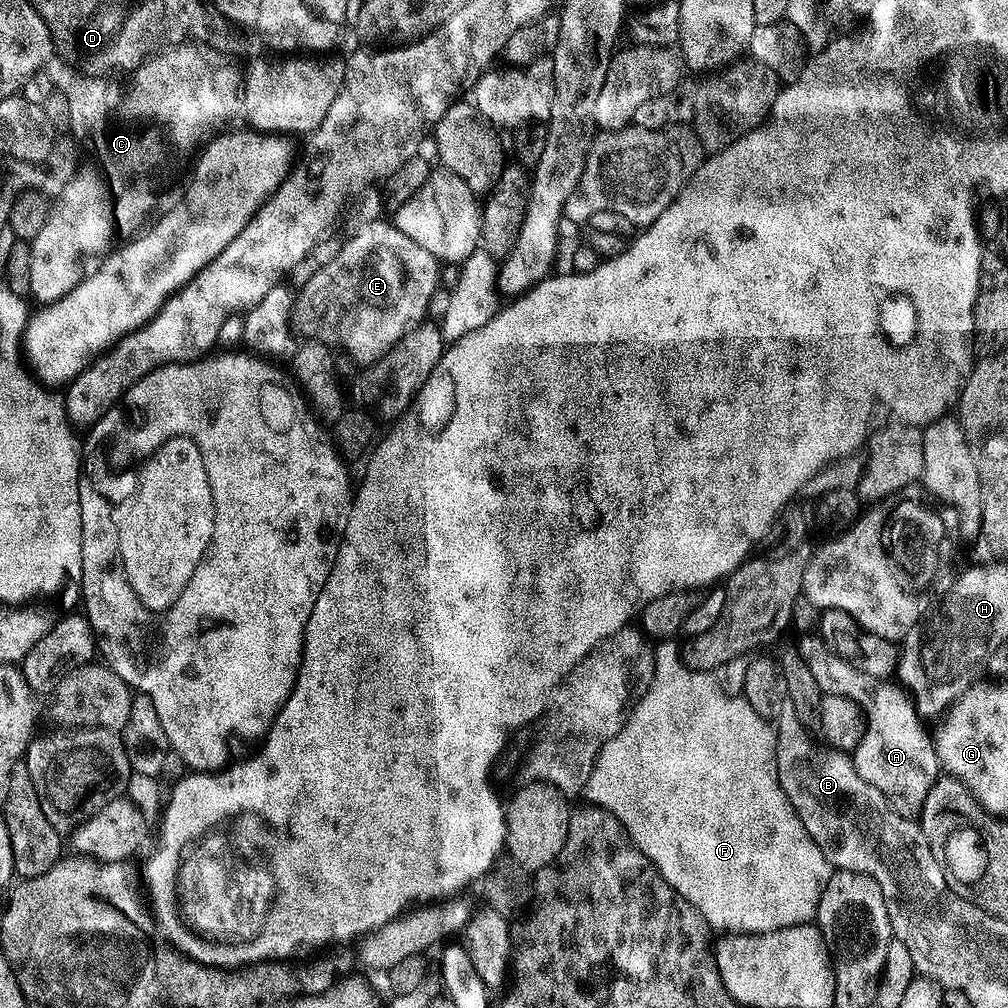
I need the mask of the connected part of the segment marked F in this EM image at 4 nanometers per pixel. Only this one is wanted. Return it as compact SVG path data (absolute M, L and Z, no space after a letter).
M660 642L655 645L654 651L656 653L656 669L652 675L650 686L643 689L642 695L635 701L622 730L618 734L614 734L614 738L610 738L610 742L606 742L606 746L602 746L602 750L594 762L594 770L590 774L590 782L586 782L584 787L583 795L586 797L587 803L594 804L597 808L605 808L607 812L618 817L628 835L631 836L633 844L639 848L640 852L649 856L652 864L666 878L666 882L670 882L673 890L679 896L685 896L717 933L773 932L779 928L809 923L816 915L820 895L834 869L814 842L814 838L810 838L810 834L806 830L806 826L802 826L794 806L788 801L784 791L780 789L778 766L776 765L775 727L767 719L757 714L743 695L726 695L716 681L715 675L706 672L691 672L682 662L682 652L677 645L675 648L672 642Z

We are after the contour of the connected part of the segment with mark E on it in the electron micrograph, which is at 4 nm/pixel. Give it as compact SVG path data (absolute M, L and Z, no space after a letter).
M381 218L369 224L359 225L353 231L356 233L344 240L342 250L338 250L338 254L334 254L334 258L330 258L330 262L326 262L326 266L322 266L322 270L318 270L318 274L314 274L314 278L310 278L310 282L306 282L306 286L299 289L292 305L290 324L301 337L303 337L302 335L308 336L304 338L312 342L319 342L325 346L331 346L333 349L349 355L360 366L367 366L376 360L381 360L407 332L414 330L414 326L425 323L428 315L427 303L430 302L431 296L440 284L440 264L433 260L430 250L422 250L422 246L418 246L418 242L410 242L410 238L406 238L406 234L402 234L402 230L398 230L395 223L388 221L387 224L386 220Z

